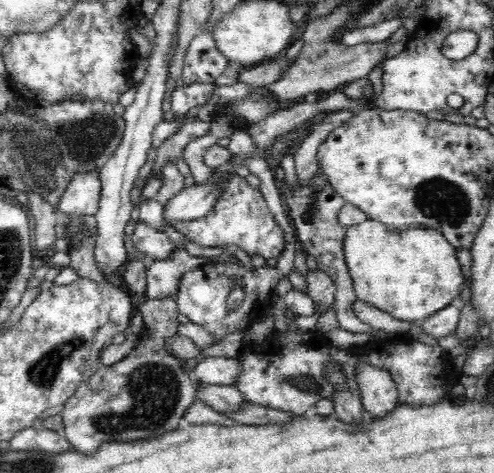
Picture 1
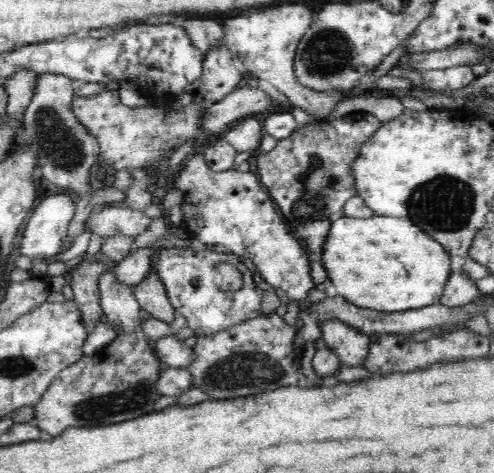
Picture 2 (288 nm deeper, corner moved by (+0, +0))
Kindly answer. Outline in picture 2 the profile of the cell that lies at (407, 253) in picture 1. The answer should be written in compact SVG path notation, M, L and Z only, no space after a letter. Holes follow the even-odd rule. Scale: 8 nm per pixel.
M374 216L336 220L326 238L322 262L338 294L360 308L404 312L440 304L452 274L452 256L408 218Z

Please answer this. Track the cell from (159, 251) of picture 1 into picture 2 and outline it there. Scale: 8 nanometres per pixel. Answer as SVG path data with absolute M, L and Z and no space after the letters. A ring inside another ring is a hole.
M112 206L104 208L98 214L90 214L86 220L86 228L92 230L92 234L100 234L104 238L108 236L130 236L132 242L136 236L148 230L152 218L146 212L136 212L126 206Z

